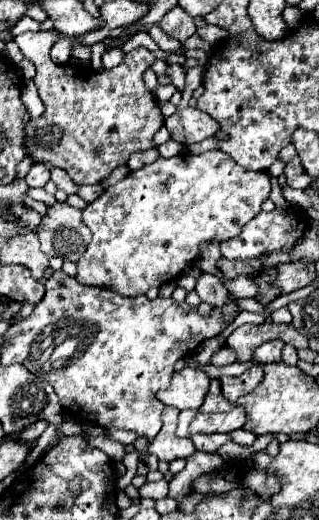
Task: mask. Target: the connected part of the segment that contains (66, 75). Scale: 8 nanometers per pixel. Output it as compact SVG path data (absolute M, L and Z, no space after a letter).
M56 30L38 32L24 32L16 36L16 44L22 50L22 54L34 62L36 66L36 86L40 92L40 98L46 106L44 114L38 120L30 120L26 124L26 156L30 156L34 162L46 162L52 168L62 168L68 172L68 176L76 184L98 184L104 180L114 168L124 166L132 152L142 152L154 148L154 134L164 126L164 118L160 112L160 106L152 92L146 92L142 74L146 68L152 66L152 52L146 48L138 48L134 52L128 52L124 56L124 62L112 70L96 72L86 66L58 66L50 60L50 48L59 38Z

